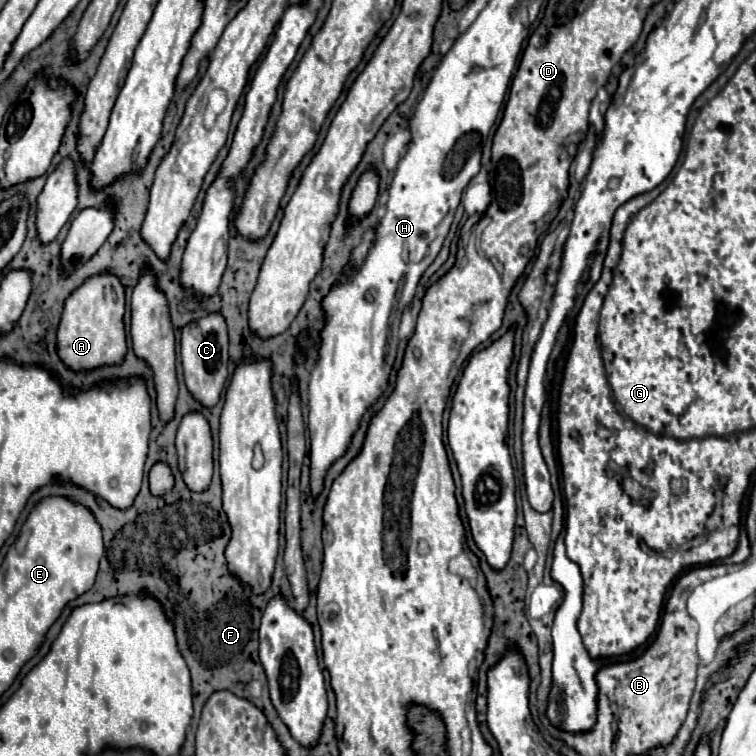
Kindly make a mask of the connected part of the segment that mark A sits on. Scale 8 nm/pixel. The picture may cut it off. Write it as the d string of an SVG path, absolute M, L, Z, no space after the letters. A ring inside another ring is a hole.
M104 270L88 276L64 304L60 328L58 328L58 354L72 370L92 370L102 364L118 364L126 354L126 330L124 330L124 284L122 280Z

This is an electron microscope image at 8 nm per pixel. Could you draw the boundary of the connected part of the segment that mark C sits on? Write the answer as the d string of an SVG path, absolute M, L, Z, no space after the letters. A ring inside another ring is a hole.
M220 312L206 314L182 328L182 366L188 390L204 406L214 406L220 400L220 392L228 378L228 328Z

